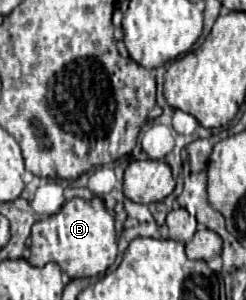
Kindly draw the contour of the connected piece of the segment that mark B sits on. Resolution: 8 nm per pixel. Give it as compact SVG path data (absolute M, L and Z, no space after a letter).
M98 196L90 201L72 198L60 208L58 214L32 226L30 252L32 254L28 262L32 266L46 266L48 262L56 262L70 278L100 276L114 264L118 256L114 218Z

